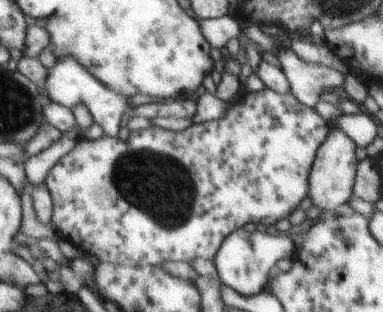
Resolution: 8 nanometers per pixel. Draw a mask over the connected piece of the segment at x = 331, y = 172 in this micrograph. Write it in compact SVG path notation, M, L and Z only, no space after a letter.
M332 124L325 141L317 150L312 170L309 174L308 195L312 205L319 207L328 215L335 213L335 209L347 203L354 188L356 171L358 168L357 145L345 132Z

